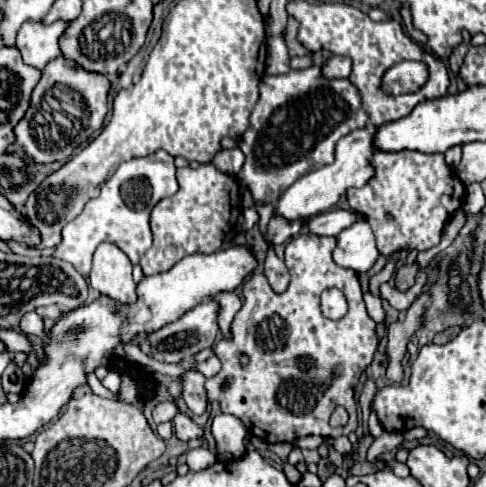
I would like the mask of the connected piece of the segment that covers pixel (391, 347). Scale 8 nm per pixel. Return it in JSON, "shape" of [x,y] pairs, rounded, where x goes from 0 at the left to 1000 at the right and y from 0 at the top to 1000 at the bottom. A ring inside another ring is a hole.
{"shape":[[[866,602],[846,630],[833,643],[833,655],[821,655],[800,667],[800,708],[796,708],[796,729],[800,729],[800,754],[796,754],[796,778],[800,782],[825,782],[829,778],[829,754],[825,737],[837,725],[837,704],[850,692],[850,684],[862,676],[866,655],[870,655],[870,626],[883,618],[883,602]]]}

